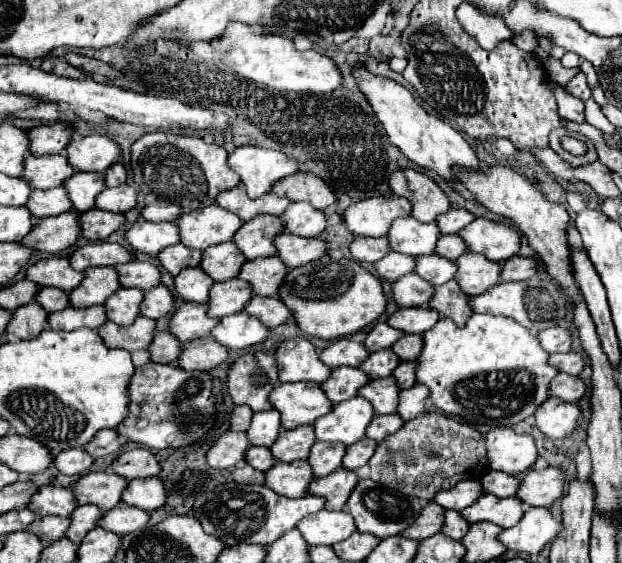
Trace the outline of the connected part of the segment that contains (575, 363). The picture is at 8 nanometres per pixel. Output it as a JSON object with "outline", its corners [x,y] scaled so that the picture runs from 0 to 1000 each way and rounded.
{"outline":[[[891,627],[884,631],[884,648],[913,666],[929,666],[939,655],[939,634],[932,627]]]}

